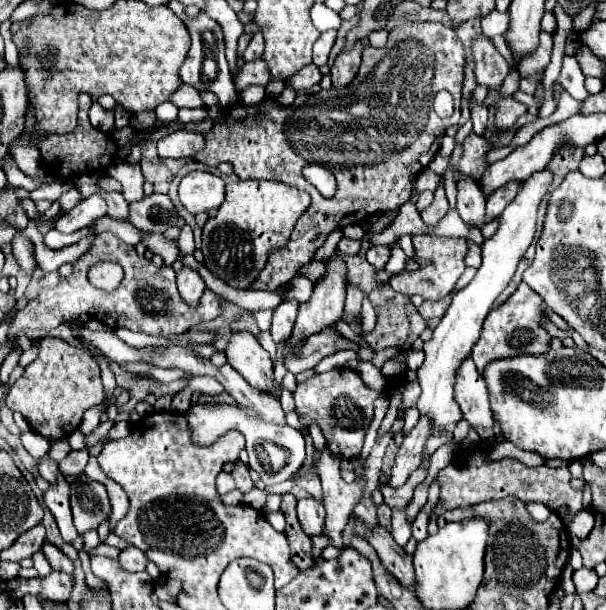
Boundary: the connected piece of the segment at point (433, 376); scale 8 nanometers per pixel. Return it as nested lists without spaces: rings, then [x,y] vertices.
[[[548,168],[534,172],[528,180],[522,182],[522,188],[518,196],[506,206],[506,210],[500,214],[500,226],[496,234],[482,244],[482,266],[478,268],[472,282],[454,294],[452,304],[448,306],[444,318],[434,328],[434,336],[430,342],[424,342],[426,360],[418,368],[418,382],[422,386],[422,396],[416,402],[416,408],[420,414],[432,414],[436,422],[436,430],[442,430],[446,424],[456,424],[462,420],[462,410],[454,400],[454,382],[456,382],[456,368],[460,362],[470,356],[472,344],[478,340],[482,322],[492,310],[494,300],[502,294],[502,290],[512,280],[518,262],[526,254],[528,246],[532,244],[534,232],[536,232],[536,212],[538,204],[544,198],[548,186],[552,184],[552,172]]]

